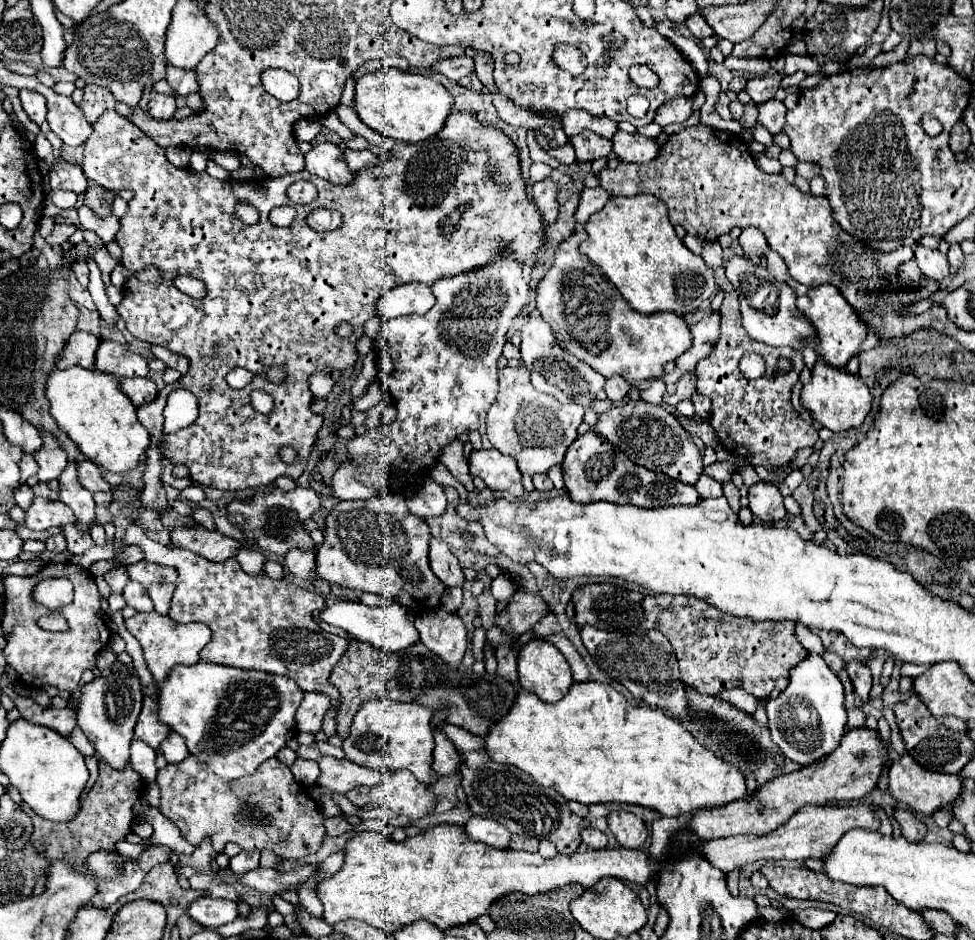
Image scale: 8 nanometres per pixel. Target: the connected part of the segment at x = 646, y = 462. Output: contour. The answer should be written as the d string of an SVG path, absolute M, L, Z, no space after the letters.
M642 399L630 401L626 405L612 407L608 413L602 413L594 431L616 445L630 461L652 471L660 471L672 479L678 479L686 485L696 485L702 475L702 449L696 439L682 429L678 419L670 415L662 405L650 405Z

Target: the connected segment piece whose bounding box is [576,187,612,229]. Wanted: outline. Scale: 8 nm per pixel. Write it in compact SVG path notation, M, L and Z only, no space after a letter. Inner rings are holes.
M584 187L582 195L580 195L580 205L578 205L578 211L576 211L578 229L584 227L584 223L590 219L590 215L602 211L606 201L610 201L610 199L612 199L612 195L606 193L602 187L594 187L594 189Z

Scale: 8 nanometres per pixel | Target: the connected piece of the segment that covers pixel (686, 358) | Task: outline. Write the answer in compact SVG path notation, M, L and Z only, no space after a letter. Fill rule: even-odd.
M710 313L700 323L696 323L690 329L692 331L692 347L680 357L680 367L676 367L670 375L664 375L662 381L676 383L680 379L680 375L694 371L696 363L711 353L716 341L718 341L718 333L720 333L718 325L720 325L718 313Z

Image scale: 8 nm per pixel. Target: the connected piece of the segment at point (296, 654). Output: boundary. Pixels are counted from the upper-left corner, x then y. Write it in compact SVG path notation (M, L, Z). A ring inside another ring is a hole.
M138 525L128 527L124 545L138 545L146 561L176 567L178 585L168 615L178 623L200 622L210 627L212 639L200 653L204 661L288 675L302 691L322 691L333 703L339 700L340 691L330 685L328 677L346 651L346 641L322 631L314 623L314 611L324 607L320 593L312 593L286 579L272 581L268 575L246 575L236 559L212 563L186 549L168 549L150 541Z

